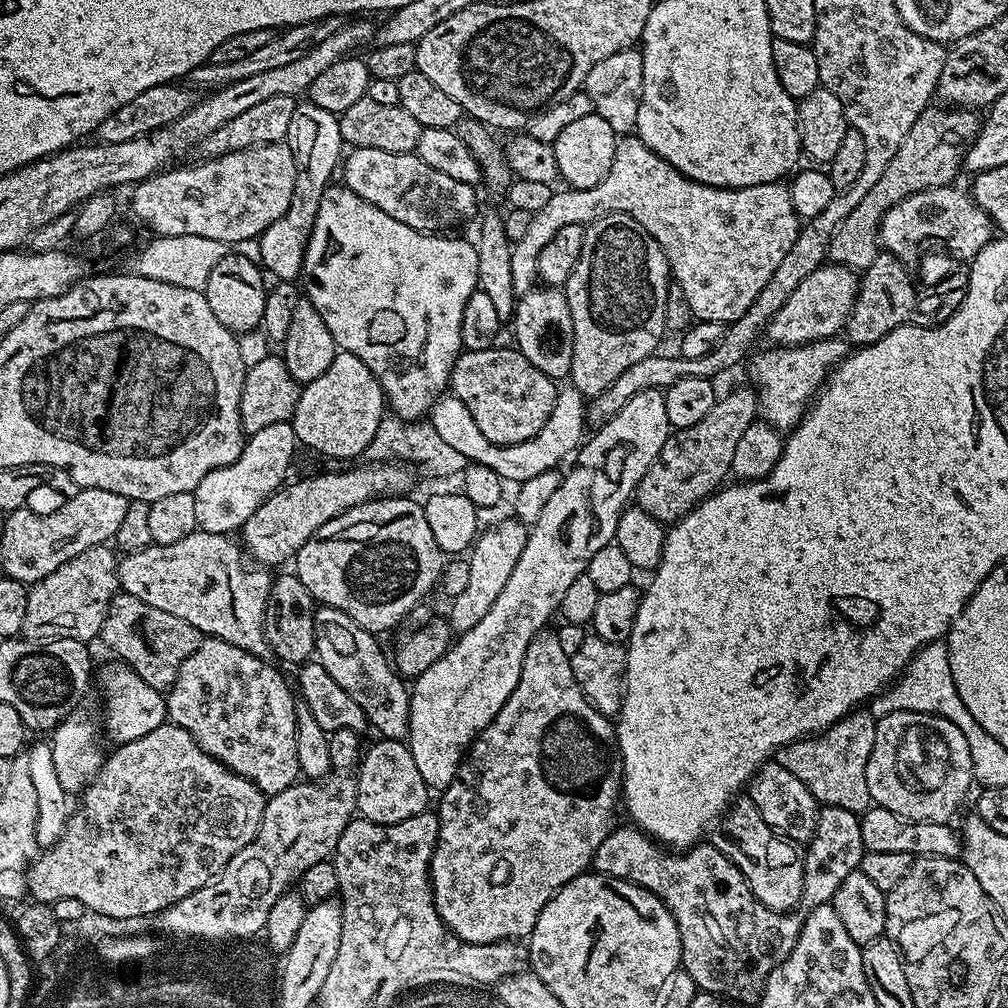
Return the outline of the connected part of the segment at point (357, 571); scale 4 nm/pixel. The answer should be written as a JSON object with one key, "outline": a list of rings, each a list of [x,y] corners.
{"outline":[[[407,495],[386,496],[347,508],[342,514],[330,518],[330,522],[318,529],[306,546],[296,552],[294,574],[317,605],[342,610],[367,632],[381,634],[399,620],[403,621],[427,597],[424,595],[437,587],[446,556],[438,542],[434,542],[434,533],[426,523],[423,503],[419,499],[408,499],[412,498]]]}

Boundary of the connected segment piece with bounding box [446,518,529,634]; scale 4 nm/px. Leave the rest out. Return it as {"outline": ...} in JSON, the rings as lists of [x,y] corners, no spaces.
{"outline":[[[510,518],[510,520],[500,520],[497,524],[486,528],[477,535],[466,556],[470,562],[468,585],[463,588],[462,594],[451,597],[452,609],[446,613],[446,619],[453,633],[456,634],[474,630],[474,626],[478,626],[478,622],[486,618],[486,613],[490,611],[490,606],[494,606],[498,594],[502,594],[502,589],[510,579],[514,566],[518,566],[518,558],[522,558],[522,550],[526,550],[529,525],[524,524],[523,521]]]}

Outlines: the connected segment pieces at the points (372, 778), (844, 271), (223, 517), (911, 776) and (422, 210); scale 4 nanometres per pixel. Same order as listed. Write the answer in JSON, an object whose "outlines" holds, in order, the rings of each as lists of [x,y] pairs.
{"outlines":[[[[377,739],[377,744],[372,744],[363,749],[358,771],[355,773],[356,781],[356,810],[363,819],[375,824],[393,824],[402,822],[406,818],[414,818],[414,814],[425,811],[429,807],[428,783],[422,778],[418,765],[414,763],[414,754],[408,749],[407,743],[402,740]]],[[[825,262],[794,289],[794,294],[790,294],[786,306],[782,306],[778,314],[774,314],[766,329],[766,336],[776,346],[810,344],[813,340],[839,337],[845,331],[848,316],[852,313],[857,287],[858,276],[853,269],[844,264]]],[[[291,423],[275,424],[249,437],[245,441],[242,454],[233,464],[210,471],[195,488],[194,511],[198,517],[197,529],[202,532],[222,532],[225,534],[235,533],[235,528],[236,531],[243,529],[250,515],[254,514],[254,511],[265,501],[266,497],[272,495],[285,483],[287,479],[285,476],[290,468],[295,448],[298,448],[298,441]]],[[[895,712],[889,716],[879,717],[874,734],[874,750],[870,750],[870,762],[866,762],[866,786],[870,786],[870,798],[875,807],[890,810],[901,816],[903,820],[925,820],[926,822],[938,822],[939,824],[949,823],[953,819],[951,816],[959,810],[960,803],[967,798],[968,791],[974,788],[970,746],[966,746],[966,738],[962,735],[962,730],[958,730],[958,726],[954,726],[954,722],[946,722],[946,718],[941,716],[918,714],[917,712]]],[[[352,148],[343,157],[343,168],[343,187],[419,232],[440,234],[477,215],[477,189],[473,185],[458,182],[442,174],[442,170],[434,170],[434,166],[426,166],[426,162],[413,153],[390,154],[386,150]]]]}

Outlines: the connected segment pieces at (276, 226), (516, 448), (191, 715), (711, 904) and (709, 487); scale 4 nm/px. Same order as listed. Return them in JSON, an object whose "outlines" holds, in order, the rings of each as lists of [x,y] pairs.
{"outlines":[[[[311,104],[305,106],[291,119],[290,143],[297,165],[303,171],[308,170],[308,176],[297,175],[294,194],[291,195],[286,214],[278,218],[277,222],[272,222],[256,242],[256,254],[261,267],[270,276],[272,274],[273,279],[282,282],[297,281],[303,273],[305,250],[308,248],[314,222],[317,221],[321,196],[328,187],[330,174],[335,166],[337,169],[344,150],[339,117]]],[[[570,380],[557,385],[554,409],[546,425],[532,439],[526,442],[514,444],[494,444],[489,441],[478,424],[471,417],[470,410],[461,399],[451,394],[440,396],[432,404],[428,415],[428,421],[437,433],[441,435],[447,445],[451,445],[466,458],[469,463],[480,464],[498,473],[505,483],[519,484],[537,474],[548,470],[557,469],[560,462],[566,457],[571,457],[583,443],[586,436],[584,428],[587,427],[587,401],[576,386]]],[[[213,636],[201,639],[198,650],[194,650],[194,654],[190,654],[190,658],[186,658],[186,662],[182,662],[182,666],[178,670],[178,678],[173,682],[172,687],[166,693],[168,701],[168,720],[173,724],[177,724],[182,730],[186,730],[194,738],[194,742],[198,742],[198,746],[206,754],[213,756],[218,762],[225,764],[230,771],[238,774],[242,778],[246,778],[254,786],[258,786],[258,790],[263,792],[265,797],[278,794],[282,790],[286,790],[291,784],[297,783],[300,776],[300,767],[298,766],[298,750],[296,749],[296,705],[297,697],[288,689],[288,684],[284,681],[284,676],[275,668],[275,663],[267,664],[269,661],[262,656],[255,656],[246,650],[242,650],[238,646],[230,646],[230,642],[222,642]]],[[[838,806],[821,807],[816,829],[803,853],[804,892],[799,910],[775,912],[758,902],[742,870],[709,842],[687,850],[669,850],[639,828],[627,827],[609,832],[594,854],[592,868],[601,876],[628,880],[653,892],[676,919],[683,971],[694,978],[699,991],[731,998],[737,1005],[759,1005],[770,974],[794,950],[805,914],[834,898],[846,874],[859,869],[866,851],[857,813]]],[[[751,387],[748,388],[736,388],[729,396],[721,395],[714,410],[710,410],[702,422],[673,431],[666,446],[662,446],[662,454],[654,458],[650,470],[646,470],[642,482],[636,488],[635,507],[646,510],[646,514],[655,520],[675,522],[729,479],[734,449],[742,439],[746,426],[758,418],[758,396]]]]}

